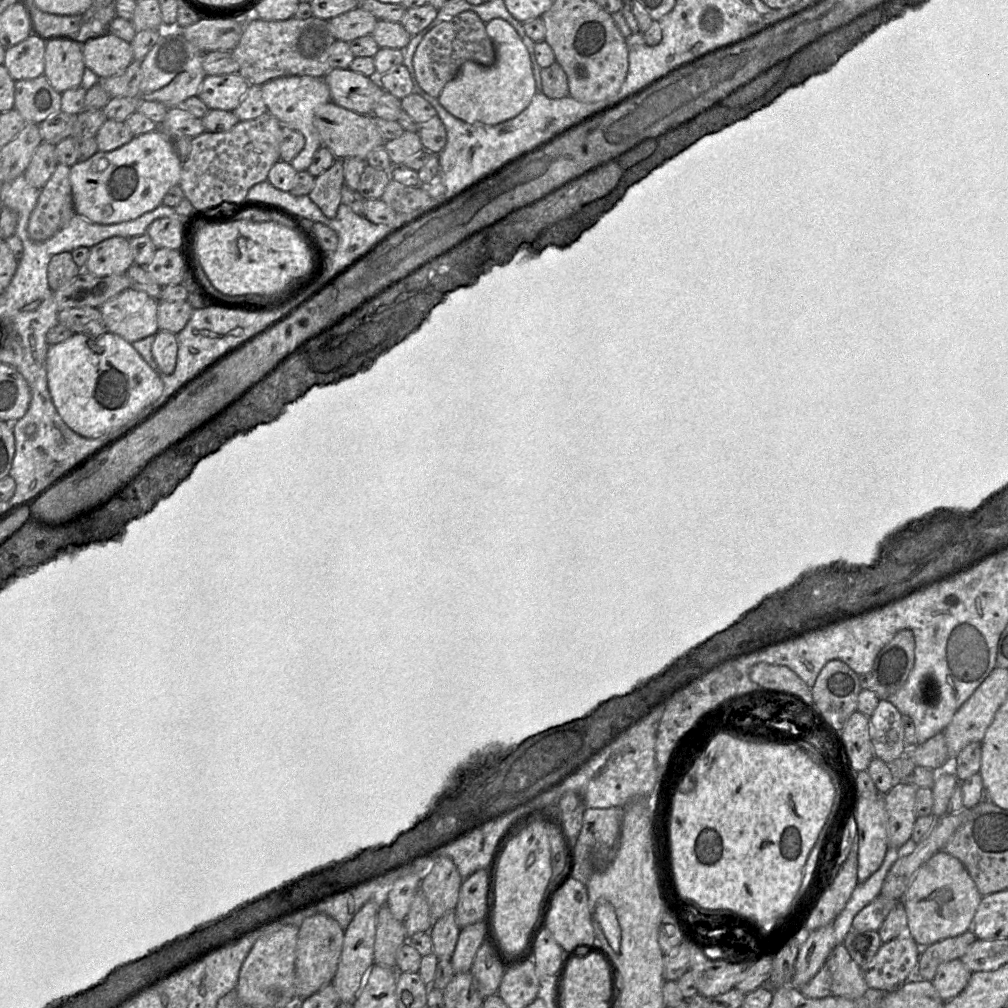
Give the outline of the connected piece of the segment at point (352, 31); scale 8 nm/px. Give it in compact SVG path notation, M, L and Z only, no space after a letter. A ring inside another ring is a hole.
M357 7L329 20L329 31L336 40L351 42L371 35L378 19L362 7Z

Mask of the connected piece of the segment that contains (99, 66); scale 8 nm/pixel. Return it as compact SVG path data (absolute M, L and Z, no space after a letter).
M110 32L87 40L82 48L86 67L100 78L123 72L134 60L131 43Z

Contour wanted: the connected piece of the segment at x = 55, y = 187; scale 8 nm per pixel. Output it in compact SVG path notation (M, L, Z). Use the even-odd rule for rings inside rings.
M58 164L41 189L28 221L29 237L43 242L68 225L76 214L70 184L70 167Z

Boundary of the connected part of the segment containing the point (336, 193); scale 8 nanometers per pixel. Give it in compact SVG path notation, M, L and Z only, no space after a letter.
M337 159L328 170L316 177L314 188L308 196L326 217L333 219L342 203L344 185L344 161Z

